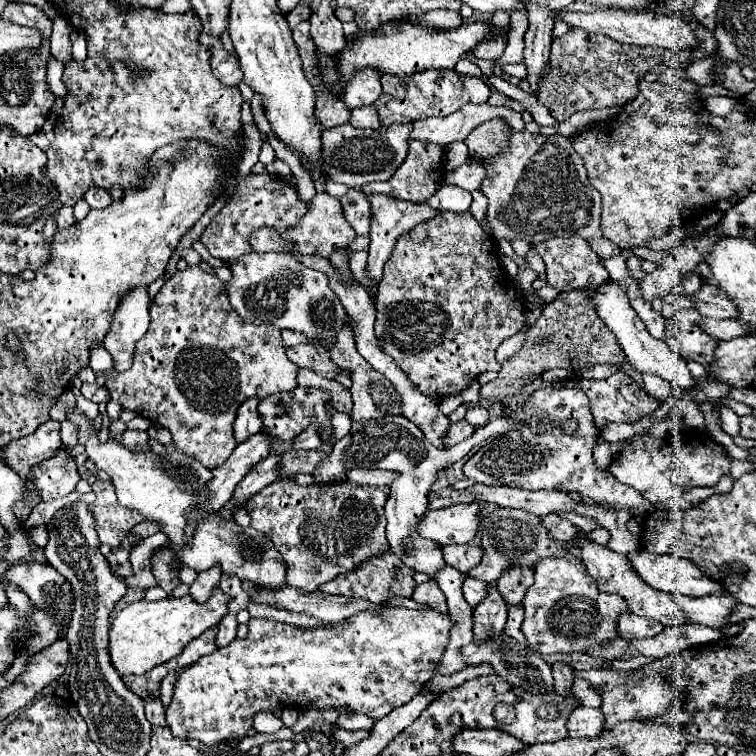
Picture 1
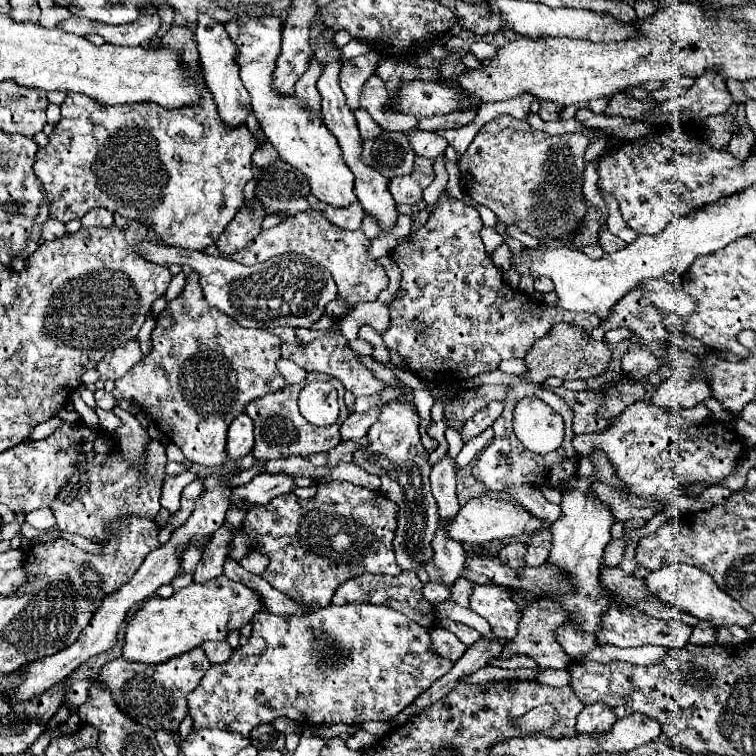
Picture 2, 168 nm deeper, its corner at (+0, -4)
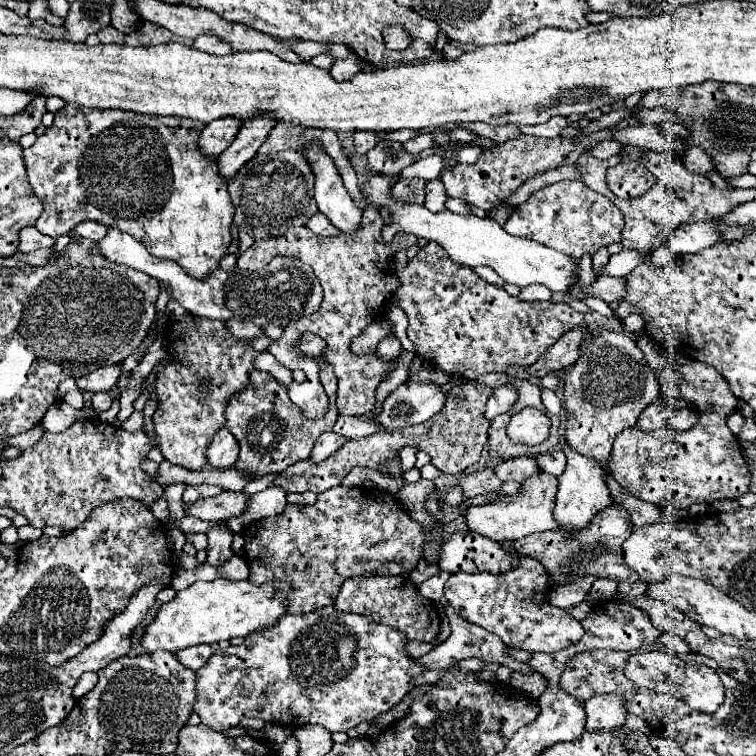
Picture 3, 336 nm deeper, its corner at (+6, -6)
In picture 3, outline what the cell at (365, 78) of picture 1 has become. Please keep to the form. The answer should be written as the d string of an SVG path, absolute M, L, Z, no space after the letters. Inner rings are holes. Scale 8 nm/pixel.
M350 53L346 59L334 61L330 73L336 81L348 81L350 77L354 77L362 69L362 65L364 65L364 61L356 53Z

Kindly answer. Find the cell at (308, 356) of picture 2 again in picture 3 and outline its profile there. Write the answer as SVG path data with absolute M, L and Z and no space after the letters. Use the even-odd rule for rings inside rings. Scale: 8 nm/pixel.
M374 207L364 209L362 217L362 229L356 235L340 233L336 237L318 237L306 227L294 227L284 237L276 239L262 239L254 241L250 249L246 249L238 257L238 267L248 271L258 271L266 267L274 257L292 257L300 259L302 263L308 263L314 271L314 275L320 279L322 289L326 289L326 297L320 305L320 309L310 315L302 317L298 321L290 321L284 325L282 337L268 347L268 353L274 355L274 359L284 365L286 369L302 369L310 381L310 369L318 369L318 363L314 359L302 359L302 355L296 353L296 341L302 333L318 333L328 343L326 349L326 361L334 365L336 377L338 377L338 397L336 405L340 415L364 415L374 407L374 391L378 383L398 367L398 357L384 361L378 357L376 351L368 355L356 355L350 351L350 341L358 337L368 323L374 319L380 319L382 311L386 309L388 301L392 299L394 291L398 289L400 281L398 277L392 277L390 273L390 259L398 251L406 251L412 245L418 245L418 239L410 233L394 235L392 243L384 245L382 239L382 227L384 219Z

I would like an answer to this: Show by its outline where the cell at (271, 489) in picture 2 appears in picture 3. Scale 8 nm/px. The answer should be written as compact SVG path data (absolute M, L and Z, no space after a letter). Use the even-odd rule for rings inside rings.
M226 491L218 497L198 499L194 501L194 505L184 505L184 511L202 521L226 521L228 517L240 515L246 503L248 495L244 495L242 491Z

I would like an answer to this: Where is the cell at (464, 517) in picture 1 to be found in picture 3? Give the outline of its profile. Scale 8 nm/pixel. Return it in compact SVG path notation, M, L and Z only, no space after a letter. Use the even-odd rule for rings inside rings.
M538 471L534 477L528 477L520 483L520 491L516 495L502 497L496 503L468 507L466 511L466 525L470 531L480 533L492 541L516 541L526 535L538 533L538 531L550 531L558 529L558 523L554 521L554 501L558 491L558 479L546 471Z

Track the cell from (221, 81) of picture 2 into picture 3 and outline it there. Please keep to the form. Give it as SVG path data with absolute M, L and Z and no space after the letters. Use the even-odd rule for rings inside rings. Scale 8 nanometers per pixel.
M224 117L208 123L200 133L200 153L216 159L224 149L230 147L236 133L240 129L240 121L234 117Z

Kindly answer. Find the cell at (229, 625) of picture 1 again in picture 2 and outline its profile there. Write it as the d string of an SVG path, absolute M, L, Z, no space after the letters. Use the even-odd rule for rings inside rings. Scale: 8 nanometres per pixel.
M208 641L202 645L202 649L206 651L210 663L224 663L232 653L232 647L228 645L228 641Z

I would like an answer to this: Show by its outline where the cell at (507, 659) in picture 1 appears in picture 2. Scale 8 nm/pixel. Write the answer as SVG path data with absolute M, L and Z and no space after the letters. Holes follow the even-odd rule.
M442 627L432 629L430 637L432 637L436 653L440 653L446 659L450 659L452 663L456 663L464 655L464 651L466 651L466 645L452 631L446 631Z

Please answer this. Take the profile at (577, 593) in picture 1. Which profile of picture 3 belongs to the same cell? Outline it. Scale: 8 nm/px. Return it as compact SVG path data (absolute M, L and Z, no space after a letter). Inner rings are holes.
M562 445L562 451L566 455L566 469L558 477L558 495L556 495L556 509L554 509L554 519L560 523L560 527L566 527L568 531L576 531L586 527L586 523L602 509L612 505L610 491L606 489L606 471L592 459L592 457L582 457L570 449L570 445Z

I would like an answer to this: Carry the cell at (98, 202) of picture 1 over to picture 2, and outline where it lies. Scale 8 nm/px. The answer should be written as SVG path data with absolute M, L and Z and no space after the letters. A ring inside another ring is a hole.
M102 207L88 211L88 215L84 215L80 221L84 227L110 227L114 223L112 213L108 209L102 209Z

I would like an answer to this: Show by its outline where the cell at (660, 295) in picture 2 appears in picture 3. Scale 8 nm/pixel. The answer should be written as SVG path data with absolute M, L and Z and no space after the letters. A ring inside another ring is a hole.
M600 275L596 277L596 281L588 287L584 287L580 281L574 283L574 289L570 289L568 293L574 299L584 299L584 297L598 297L606 303L620 303L626 295L626 279L618 279L618 277L606 277Z

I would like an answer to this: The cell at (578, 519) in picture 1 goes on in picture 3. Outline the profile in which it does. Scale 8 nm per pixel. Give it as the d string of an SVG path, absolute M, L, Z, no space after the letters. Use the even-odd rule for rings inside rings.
M476 469L460 477L460 487L466 497L476 497L482 493L492 493L500 489L500 479L494 475L492 469Z

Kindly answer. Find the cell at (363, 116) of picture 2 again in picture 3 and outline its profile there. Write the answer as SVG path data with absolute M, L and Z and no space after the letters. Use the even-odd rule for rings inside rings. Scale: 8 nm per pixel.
M362 131L354 133L354 147L358 155L366 155L376 143L378 143L378 137L374 133L362 133Z

